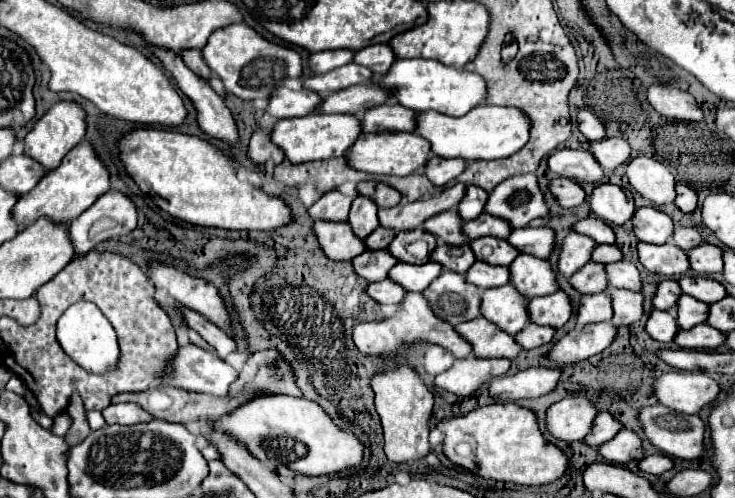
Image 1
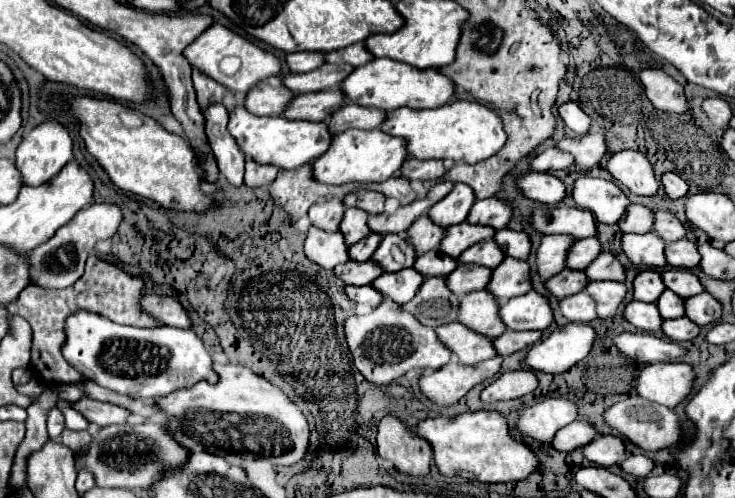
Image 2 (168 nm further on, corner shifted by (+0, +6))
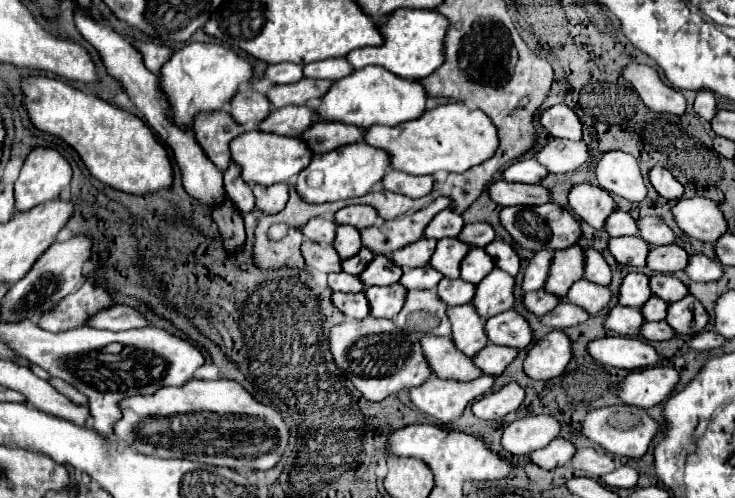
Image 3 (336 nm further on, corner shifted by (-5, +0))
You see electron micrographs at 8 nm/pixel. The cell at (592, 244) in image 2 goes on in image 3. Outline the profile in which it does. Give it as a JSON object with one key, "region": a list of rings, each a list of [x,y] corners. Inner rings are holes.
{"region":[[[574,245],[568,249],[560,249],[554,253],[550,275],[546,281],[546,287],[556,293],[558,297],[564,297],[574,281],[580,281],[584,277],[584,249]]]}

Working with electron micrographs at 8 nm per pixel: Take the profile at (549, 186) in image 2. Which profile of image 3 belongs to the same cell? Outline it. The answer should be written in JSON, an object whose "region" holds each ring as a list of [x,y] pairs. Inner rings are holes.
{"region":[[[496,181],[490,185],[490,197],[502,205],[540,205],[550,203],[552,193],[542,185],[528,185],[528,183],[510,183],[510,181]]]}

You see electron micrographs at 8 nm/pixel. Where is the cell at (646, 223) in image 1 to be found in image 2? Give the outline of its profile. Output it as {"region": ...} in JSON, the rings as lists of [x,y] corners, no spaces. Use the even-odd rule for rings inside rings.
{"region":[[[629,205],[617,225],[623,233],[647,233],[653,227],[653,213],[643,205]]]}

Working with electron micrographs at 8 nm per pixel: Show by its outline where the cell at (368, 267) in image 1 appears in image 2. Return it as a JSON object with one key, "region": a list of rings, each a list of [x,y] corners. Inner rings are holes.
{"region":[[[349,261],[349,263],[335,267],[333,271],[335,271],[335,275],[339,275],[339,279],[343,279],[343,283],[357,285],[357,287],[371,283],[373,279],[377,279],[383,273],[383,269],[379,265],[375,265],[373,261],[367,261],[367,263]]]}

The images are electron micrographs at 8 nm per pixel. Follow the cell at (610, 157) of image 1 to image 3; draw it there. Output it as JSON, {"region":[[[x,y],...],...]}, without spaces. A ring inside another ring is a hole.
{"region":[[[552,139],[538,151],[536,159],[548,167],[548,173],[570,173],[590,159],[590,151],[584,141]]]}

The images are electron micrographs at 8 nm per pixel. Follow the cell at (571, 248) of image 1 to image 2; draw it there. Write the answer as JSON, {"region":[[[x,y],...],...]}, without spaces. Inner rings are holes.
{"region":[[[547,235],[537,249],[537,275],[549,279],[565,269],[567,249],[575,239],[569,235]]]}

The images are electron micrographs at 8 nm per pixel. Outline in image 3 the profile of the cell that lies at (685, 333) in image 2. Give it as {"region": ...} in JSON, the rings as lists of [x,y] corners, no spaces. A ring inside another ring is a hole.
{"region":[[[662,321],[662,323],[646,323],[642,329],[642,337],[648,341],[668,341],[678,335],[666,321]]]}

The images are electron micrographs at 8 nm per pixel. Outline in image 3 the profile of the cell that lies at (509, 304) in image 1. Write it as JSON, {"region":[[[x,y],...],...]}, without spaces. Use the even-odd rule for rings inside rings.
{"region":[[[472,303],[450,307],[448,317],[452,321],[452,341],[462,353],[466,353],[468,357],[474,357],[480,349],[488,345],[486,319],[478,315]]]}

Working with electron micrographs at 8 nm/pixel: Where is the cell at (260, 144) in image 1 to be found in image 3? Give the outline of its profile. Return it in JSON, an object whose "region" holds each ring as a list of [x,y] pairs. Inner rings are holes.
{"region":[[[252,185],[256,207],[266,213],[278,213],[284,209],[288,201],[288,187],[286,185]]]}

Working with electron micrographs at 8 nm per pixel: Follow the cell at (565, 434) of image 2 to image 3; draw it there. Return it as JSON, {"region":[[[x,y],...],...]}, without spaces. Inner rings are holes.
{"region":[[[556,437],[548,447],[540,449],[540,451],[534,451],[532,453],[532,461],[538,467],[554,469],[554,467],[570,463],[572,457],[574,457],[574,453],[576,453],[576,447],[572,445],[572,441],[568,441],[564,437]]]}

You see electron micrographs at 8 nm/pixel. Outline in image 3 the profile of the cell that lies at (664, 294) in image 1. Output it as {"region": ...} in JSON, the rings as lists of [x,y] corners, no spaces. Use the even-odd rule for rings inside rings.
{"region":[[[628,273],[620,287],[620,305],[642,307],[652,297],[650,279],[644,273]]]}

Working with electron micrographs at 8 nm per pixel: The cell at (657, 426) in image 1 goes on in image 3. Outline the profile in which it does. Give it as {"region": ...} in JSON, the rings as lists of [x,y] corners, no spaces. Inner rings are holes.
{"region":[[[614,405],[590,411],[582,423],[582,433],[588,439],[592,439],[594,443],[598,443],[600,447],[604,447],[614,455],[626,457],[642,457],[648,451],[652,439],[660,433],[660,429],[662,427],[658,421],[654,421],[642,407],[634,405]]]}

